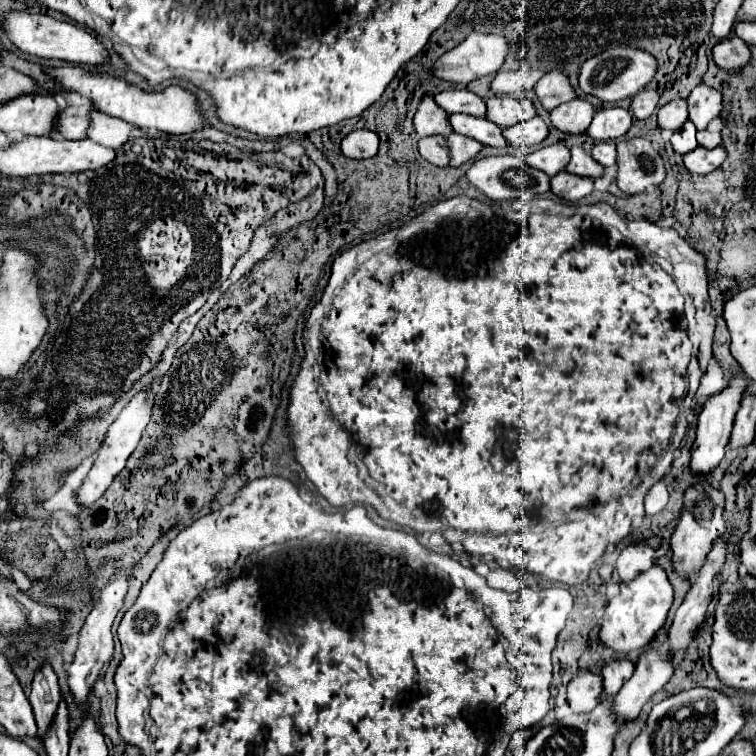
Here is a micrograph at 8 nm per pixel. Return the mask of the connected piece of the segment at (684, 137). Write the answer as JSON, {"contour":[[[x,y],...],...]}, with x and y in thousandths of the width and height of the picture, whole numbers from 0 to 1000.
{"contour":[[[906,160],[903,168],[898,168],[898,171],[890,176],[890,181],[888,181],[888,192],[890,192],[893,202],[906,205],[906,202],[917,200],[917,197],[925,192],[922,184],[919,184],[919,176],[922,176],[919,165],[917,165],[914,160]]]}

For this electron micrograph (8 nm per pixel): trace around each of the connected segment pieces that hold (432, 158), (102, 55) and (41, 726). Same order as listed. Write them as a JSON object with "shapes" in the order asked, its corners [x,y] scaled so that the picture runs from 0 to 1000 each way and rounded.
{"shapes":[[[[586,179],[557,181],[554,184],[554,202],[562,213],[573,216],[575,221],[594,221],[594,192]]],[[[15,15],[7,20],[7,41],[12,46],[12,52],[33,70],[49,73],[49,75],[60,75],[60,78],[81,78],[81,81],[91,81],[97,86],[120,86],[120,89],[134,89],[134,86],[144,86],[144,67],[142,62],[120,44],[115,44],[107,36],[99,36],[89,28],[75,28],[65,20],[54,20],[54,17],[22,17]]],[[[62,880],[60,885],[46,890],[46,898],[41,903],[41,919],[38,919],[52,978],[57,978],[60,967],[65,967],[65,956],[70,954],[70,946],[75,946],[78,927],[81,927],[81,919],[78,919],[75,893]]]]}

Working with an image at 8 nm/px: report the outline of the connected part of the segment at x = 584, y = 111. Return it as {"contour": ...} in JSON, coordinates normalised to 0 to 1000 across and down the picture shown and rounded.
{"contour":[[[758,131],[729,147],[729,160],[731,168],[737,168],[745,176],[774,176],[784,152],[787,142],[779,134]]]}

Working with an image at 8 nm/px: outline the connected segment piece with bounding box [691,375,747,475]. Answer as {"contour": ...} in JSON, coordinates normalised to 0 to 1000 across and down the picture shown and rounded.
{"contour":[[[972,496],[972,499],[967,499],[964,509],[954,520],[940,522],[930,533],[930,541],[927,541],[925,554],[922,554],[922,578],[919,578],[919,586],[917,586],[917,594],[914,594],[914,620],[917,620],[917,626],[933,628],[940,620],[946,620],[951,615],[951,610],[956,607],[959,591],[964,589],[970,554],[978,544],[978,533],[980,533],[980,525],[983,525],[985,515],[988,515],[988,501],[980,499],[980,496]]]}

